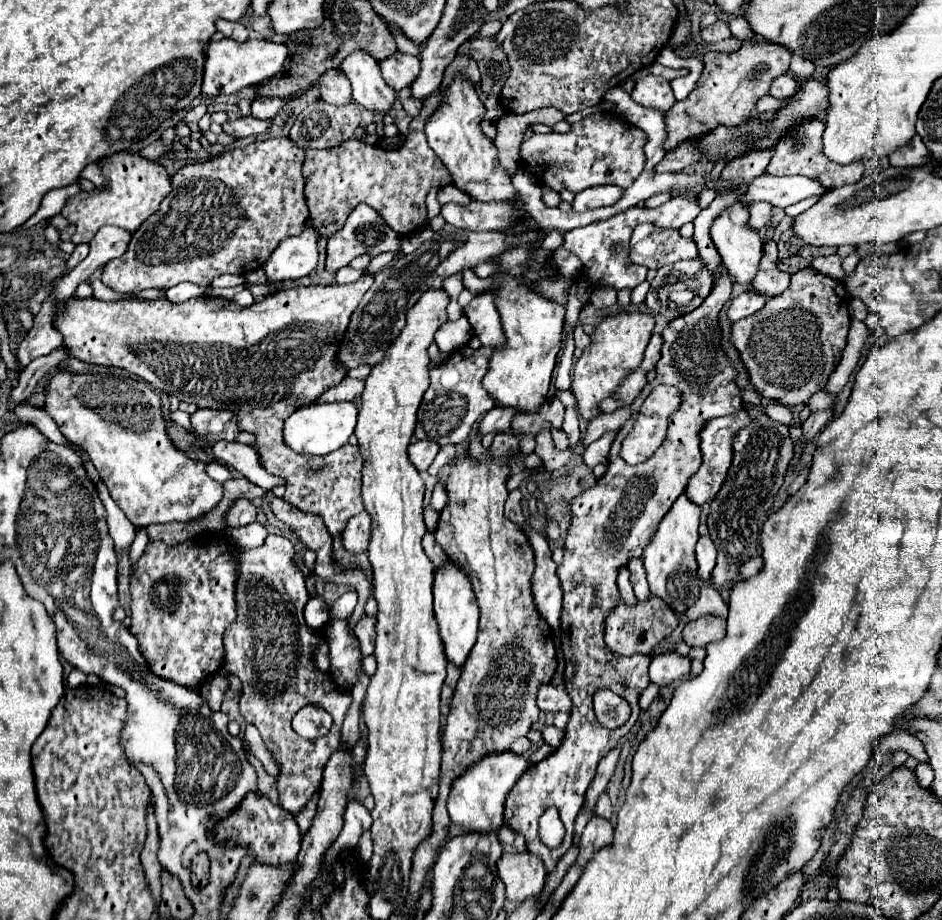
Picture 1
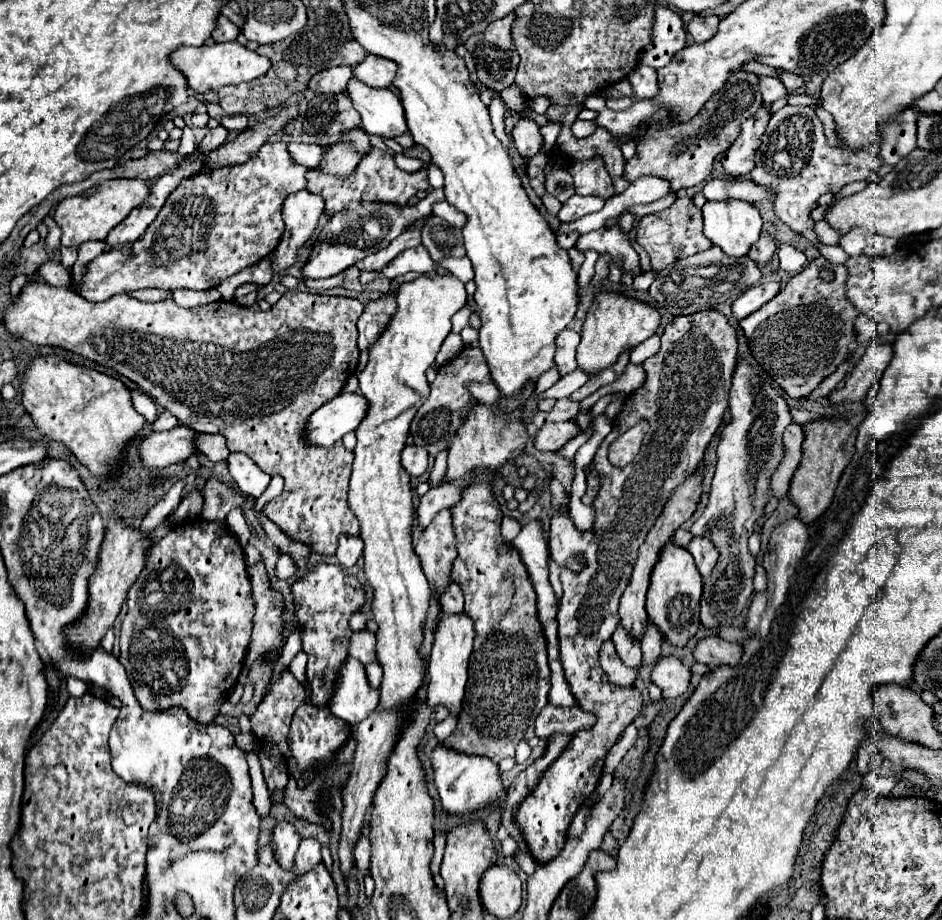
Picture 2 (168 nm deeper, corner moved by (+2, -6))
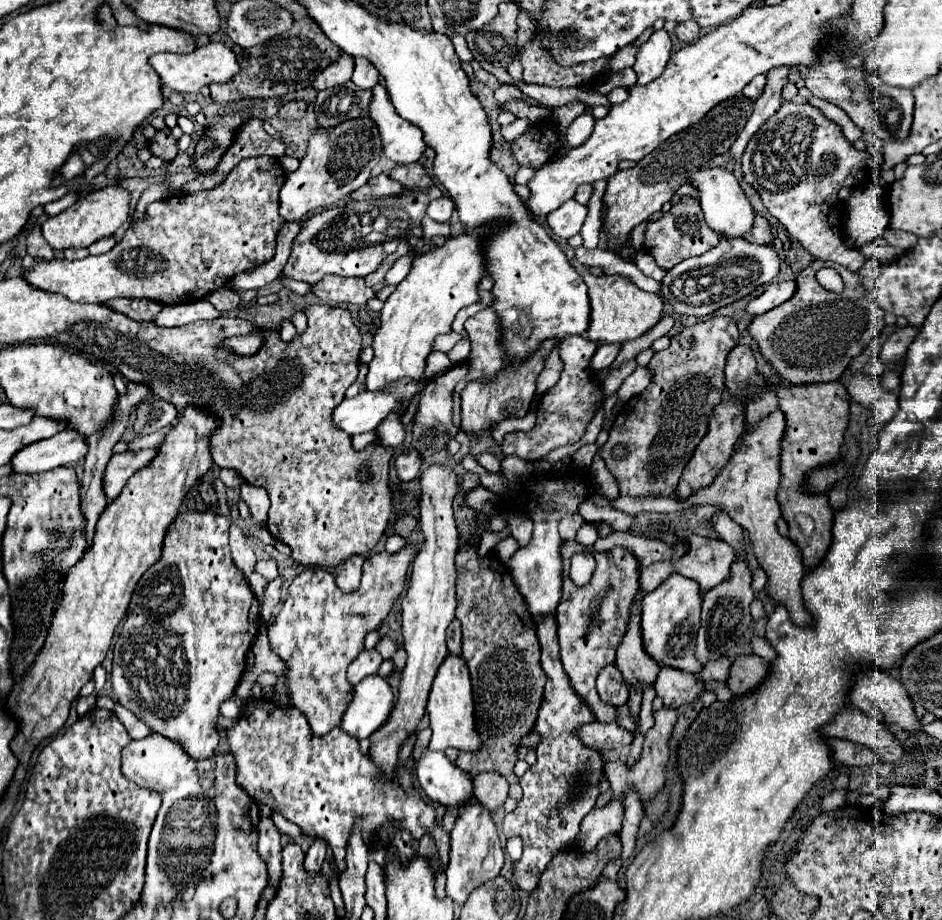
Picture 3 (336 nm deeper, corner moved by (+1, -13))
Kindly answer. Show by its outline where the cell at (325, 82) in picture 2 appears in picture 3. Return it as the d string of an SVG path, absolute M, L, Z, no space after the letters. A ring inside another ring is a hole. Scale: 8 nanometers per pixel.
M340 55L334 63L330 63L316 79L314 79L314 87L320 89L328 89L328 87L336 87L336 85L344 85L350 81L350 75L354 71L354 59L350 55Z

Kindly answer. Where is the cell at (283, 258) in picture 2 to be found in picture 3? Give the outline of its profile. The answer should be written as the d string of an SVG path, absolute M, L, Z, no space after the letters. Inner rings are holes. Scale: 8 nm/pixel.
M366 117L348 119L332 129L316 129L308 139L308 149L300 167L286 175L280 189L280 215L286 221L300 221L306 213L330 203L338 203L342 197L360 189L372 175L372 169L380 161L382 141L376 123Z

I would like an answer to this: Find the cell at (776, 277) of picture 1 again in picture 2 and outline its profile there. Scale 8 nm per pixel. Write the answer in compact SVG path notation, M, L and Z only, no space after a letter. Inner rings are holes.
M761 234L761 240L755 242L755 248L751 248L749 258L751 258L757 266L765 266L765 264L771 262L771 256L773 256L775 250L777 250L775 240L773 240L769 234Z

